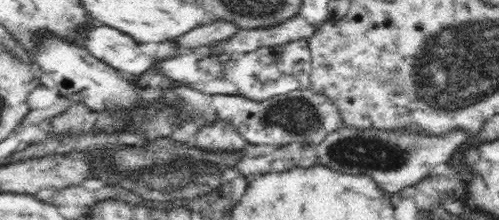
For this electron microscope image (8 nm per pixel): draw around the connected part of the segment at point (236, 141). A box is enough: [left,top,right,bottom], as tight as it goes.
[193,120,247,153]

